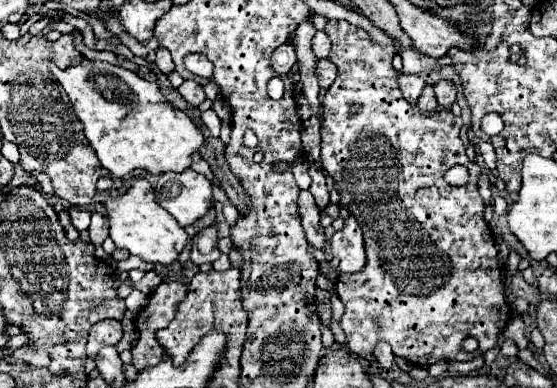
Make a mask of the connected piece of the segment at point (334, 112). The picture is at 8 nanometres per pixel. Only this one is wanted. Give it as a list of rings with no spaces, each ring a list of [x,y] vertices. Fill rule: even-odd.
[[[328,21],[326,25],[326,33],[332,41],[332,49],[328,59],[338,67],[338,77],[336,81],[328,87],[324,101],[322,101],[322,109],[324,109],[324,119],[322,119],[322,127],[320,127],[320,135],[322,135],[322,167],[324,171],[334,179],[334,189],[340,193],[340,205],[344,205],[354,217],[356,221],[360,221],[360,227],[364,231],[364,247],[366,247],[366,265],[362,271],[358,273],[340,273],[338,281],[336,281],[336,293],[340,297],[340,301],[344,303],[346,311],[342,315],[342,329],[346,333],[346,345],[344,349],[348,349],[350,353],[364,357],[364,359],[372,359],[372,349],[376,345],[376,341],[386,341],[392,345],[394,355],[400,355],[404,359],[408,359],[414,365],[432,365],[438,359],[456,359],[456,361],[470,361],[476,359],[480,355],[484,355],[486,351],[494,349],[500,337],[500,331],[504,331],[504,327],[510,323],[512,319],[512,307],[506,301],[506,285],[504,285],[504,269],[500,267],[498,261],[498,249],[496,249],[496,239],[490,231],[490,227],[484,221],[484,201],[478,195],[478,187],[476,181],[482,173],[482,169],[476,165],[476,161],[468,159],[468,155],[464,153],[464,143],[460,139],[460,127],[462,127],[462,119],[456,117],[450,111],[436,111],[432,115],[426,115],[420,111],[418,105],[408,103],[400,89],[398,89],[398,81],[396,81],[396,69],[392,67],[392,57],[396,55],[396,51],[392,49],[392,45],[376,45],[368,39],[368,33],[360,27],[350,25],[348,21]],[[452,165],[466,165],[470,171],[470,181],[462,187],[452,187],[444,181],[444,171]],[[464,337],[476,337],[480,343],[480,349],[476,349],[474,353],[464,353],[460,349],[460,343]]]

